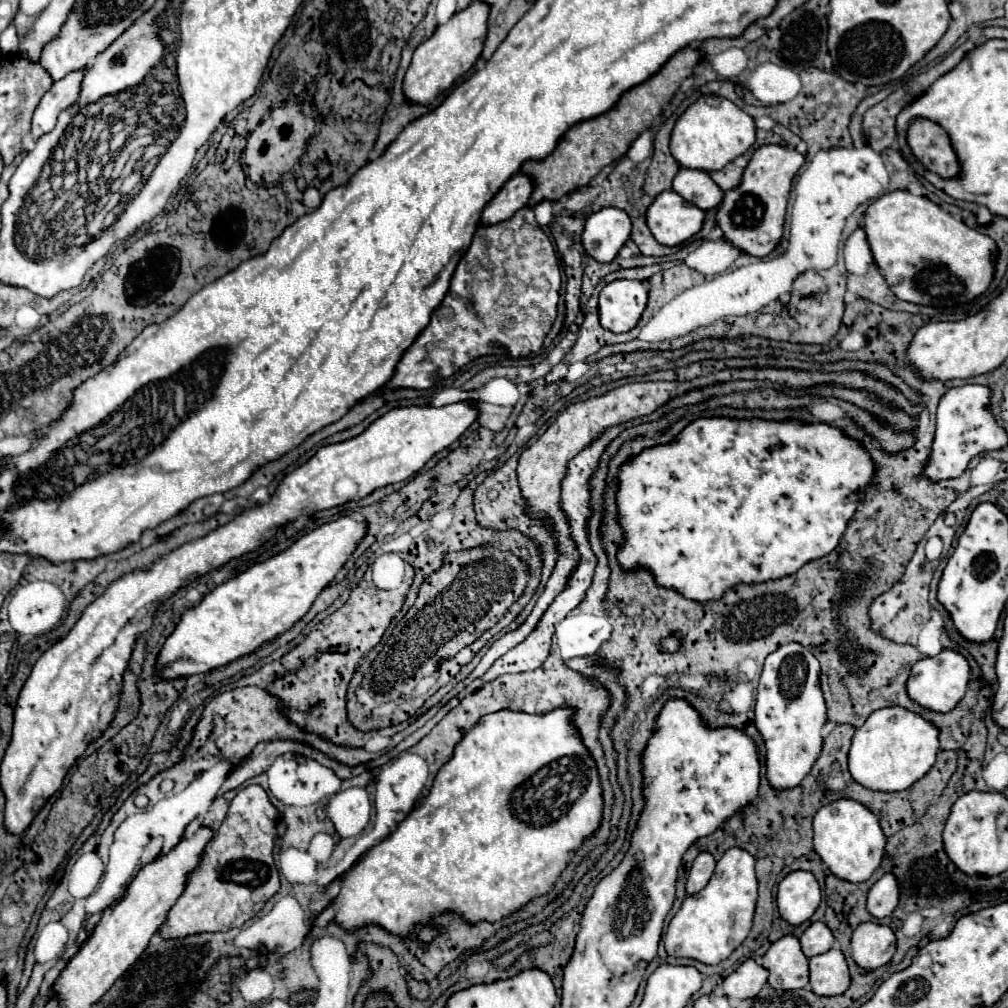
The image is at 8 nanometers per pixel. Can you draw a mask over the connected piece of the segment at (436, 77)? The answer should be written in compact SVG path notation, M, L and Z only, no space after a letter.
M473 2L469 8L457 12L447 24L439 26L431 38L427 38L413 54L409 70L403 80L403 94L411 104L429 106L435 98L449 90L459 76L463 76L477 62L485 42L489 6L485 2Z

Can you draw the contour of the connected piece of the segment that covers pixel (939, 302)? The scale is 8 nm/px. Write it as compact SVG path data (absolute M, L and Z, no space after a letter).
M895 190L877 198L865 212L863 230L867 232L869 246L873 250L875 264L883 278L887 280L891 292L905 302L933 306L933 308L951 308L967 304L977 296L985 294L993 282L995 274L995 252L997 244L977 230L969 228L961 220L953 218L949 212L941 210L935 202L923 196L913 196L907 190Z

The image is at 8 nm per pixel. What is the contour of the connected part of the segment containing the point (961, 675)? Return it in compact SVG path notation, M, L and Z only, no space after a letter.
M943 650L941 654L933 656L933 658L919 660L913 666L909 682L907 682L907 694L915 704L919 704L927 710L945 714L945 712L953 710L957 706L957 702L963 698L963 694L967 690L967 682L969 682L969 664L967 664L967 660L959 652Z

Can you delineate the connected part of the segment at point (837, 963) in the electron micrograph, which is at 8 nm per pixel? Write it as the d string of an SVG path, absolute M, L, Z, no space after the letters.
M837 946L809 960L809 984L817 996L837 996L849 988L849 968Z

